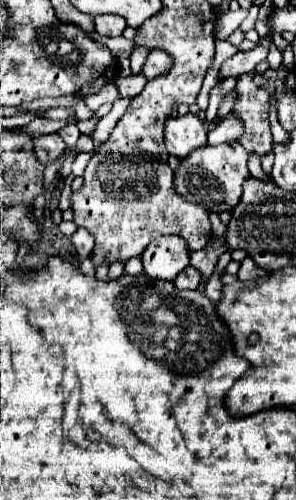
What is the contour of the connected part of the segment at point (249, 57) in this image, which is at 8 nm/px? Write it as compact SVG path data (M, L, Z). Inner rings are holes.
M268 31L266 37L262 37L254 49L250 51L238 51L234 57L226 59L220 67L220 77L230 77L230 75L244 75L244 73L252 73L254 67L266 59L268 49L272 45L272 33Z

